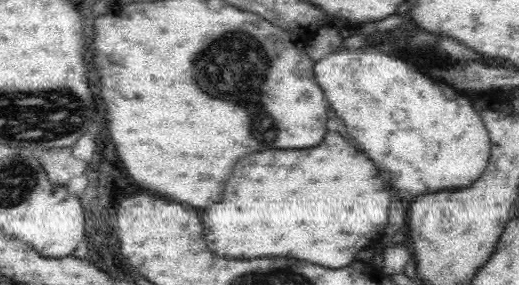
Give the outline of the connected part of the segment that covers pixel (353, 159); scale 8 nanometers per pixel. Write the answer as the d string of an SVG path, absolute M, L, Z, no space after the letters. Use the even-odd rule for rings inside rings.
M328 133L320 145L314 149L266 149L260 153L252 153L250 157L242 157L236 165L238 171L232 173L232 177L226 181L224 197L220 203L210 205L202 213L202 225L204 225L204 239L210 251L218 253L220 257L242 257L242 259L254 259L254 257L294 257L302 261L310 261L314 265L330 267L330 269L340 269L350 265L358 251L368 247L370 243L378 241L384 233L384 227L388 225L388 211L390 211L390 195L384 189L384 181L378 175L376 165L360 153L356 147L352 147L340 133Z

